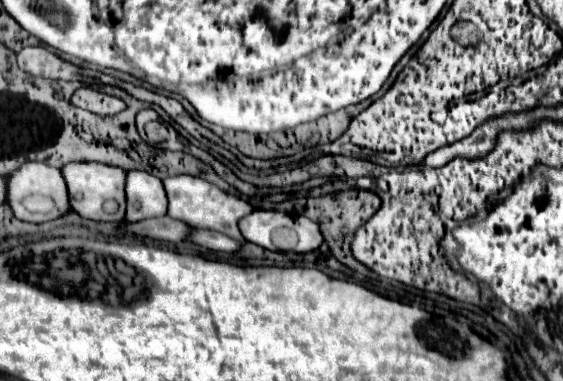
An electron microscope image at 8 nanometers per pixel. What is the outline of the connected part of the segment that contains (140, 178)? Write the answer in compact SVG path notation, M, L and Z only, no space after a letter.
M144 170L126 174L126 222L140 222L166 214L166 192L160 178Z

